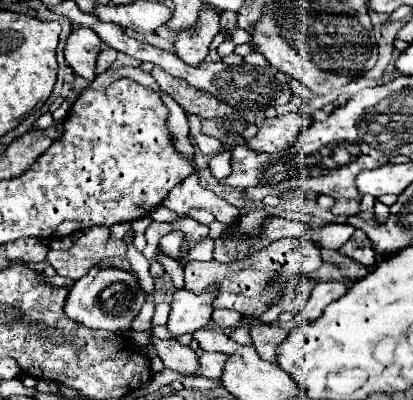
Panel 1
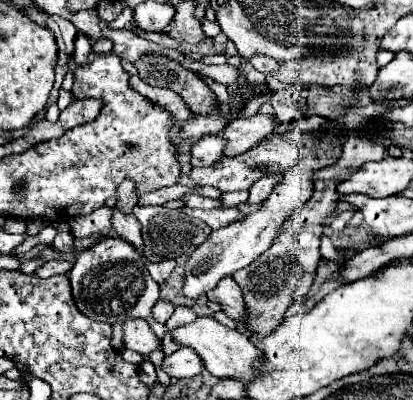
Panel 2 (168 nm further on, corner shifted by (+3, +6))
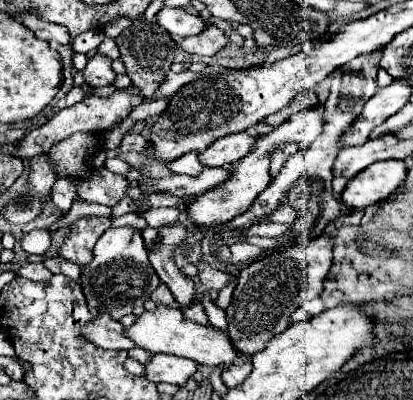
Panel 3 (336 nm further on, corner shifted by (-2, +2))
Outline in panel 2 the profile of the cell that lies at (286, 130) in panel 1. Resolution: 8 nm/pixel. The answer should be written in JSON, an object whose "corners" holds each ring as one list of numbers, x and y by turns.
{"corners":[[252,115,252,117,238,117,226,125,220,133,226,139,224,155,242,155,256,147,260,139,268,137,274,129,274,117,270,115]]}

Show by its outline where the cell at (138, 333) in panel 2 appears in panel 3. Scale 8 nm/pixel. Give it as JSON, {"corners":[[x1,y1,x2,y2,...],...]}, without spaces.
{"corners":[[99,315,93,323,89,323,89,329,85,329,85,337,89,337,89,341,93,341,103,349,129,351,135,347,135,343,125,335,123,323,113,321,111,317,105,315]]}

